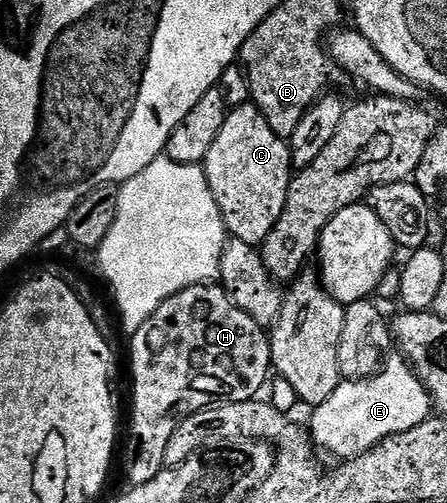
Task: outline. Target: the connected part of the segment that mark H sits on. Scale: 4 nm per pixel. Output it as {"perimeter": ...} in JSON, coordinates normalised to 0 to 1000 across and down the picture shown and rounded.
{"perimeter":[[[483,561],[425,569],[371,592],[291,676],[295,861],[277,891],[277,946],[295,966],[367,936],[371,879],[405,835],[481,803],[575,793],[611,738],[602,662],[550,616],[523,608]]]}

